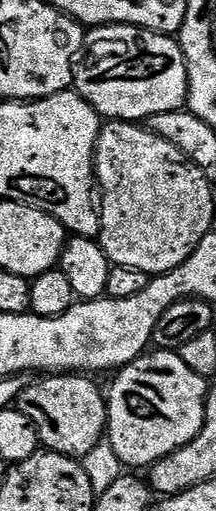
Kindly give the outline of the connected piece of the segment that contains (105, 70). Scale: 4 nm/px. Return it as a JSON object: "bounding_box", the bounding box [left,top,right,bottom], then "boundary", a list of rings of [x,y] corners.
{"bounding_box":[74,26,186,123],"boundary":[[[99,26],[85,35],[84,53],[76,66],[74,86],[82,99],[103,119],[141,123],[156,116],[156,112],[172,112],[186,106],[184,52],[169,34],[158,34],[140,26]]]}

